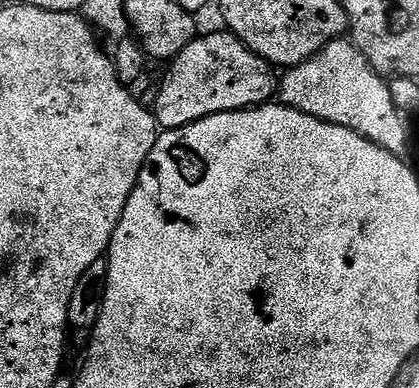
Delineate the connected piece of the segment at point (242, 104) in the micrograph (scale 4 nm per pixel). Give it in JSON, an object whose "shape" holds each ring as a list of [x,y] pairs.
{"shape":[[[221,32],[195,36],[188,47],[169,62],[170,70],[152,104],[154,118],[163,130],[182,129],[217,113],[252,109],[267,104],[275,96],[280,81],[271,65],[233,33]]]}

